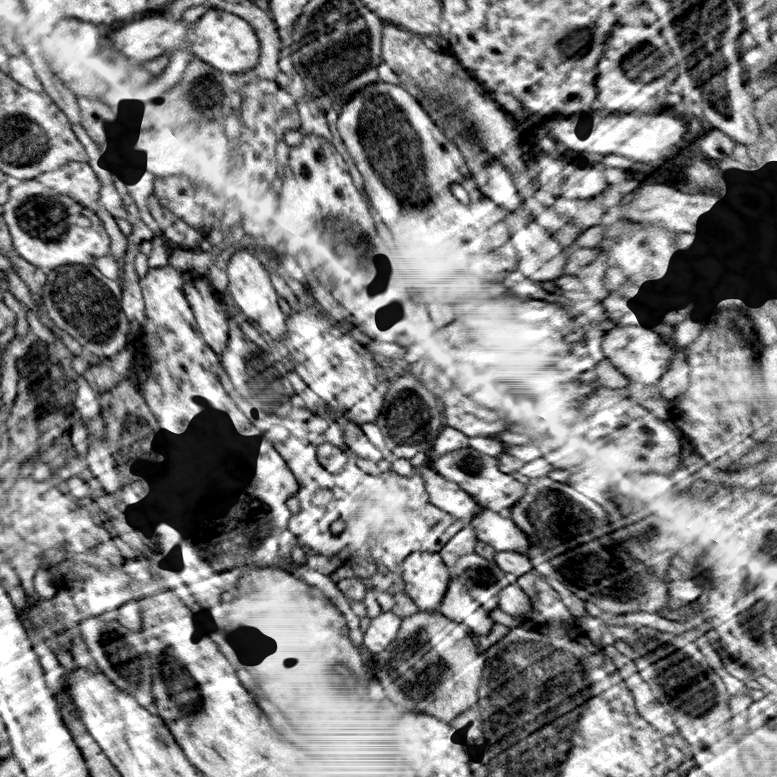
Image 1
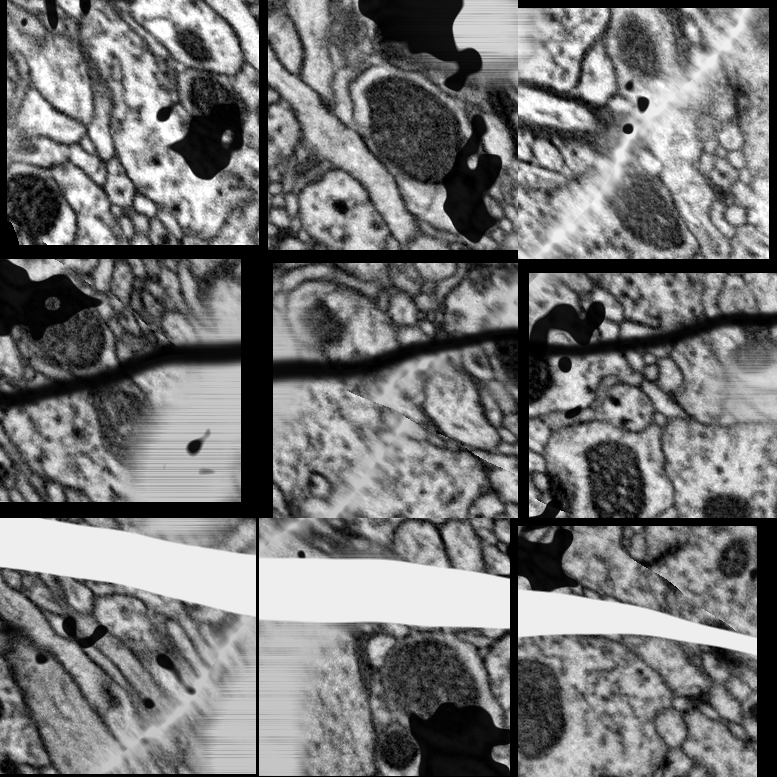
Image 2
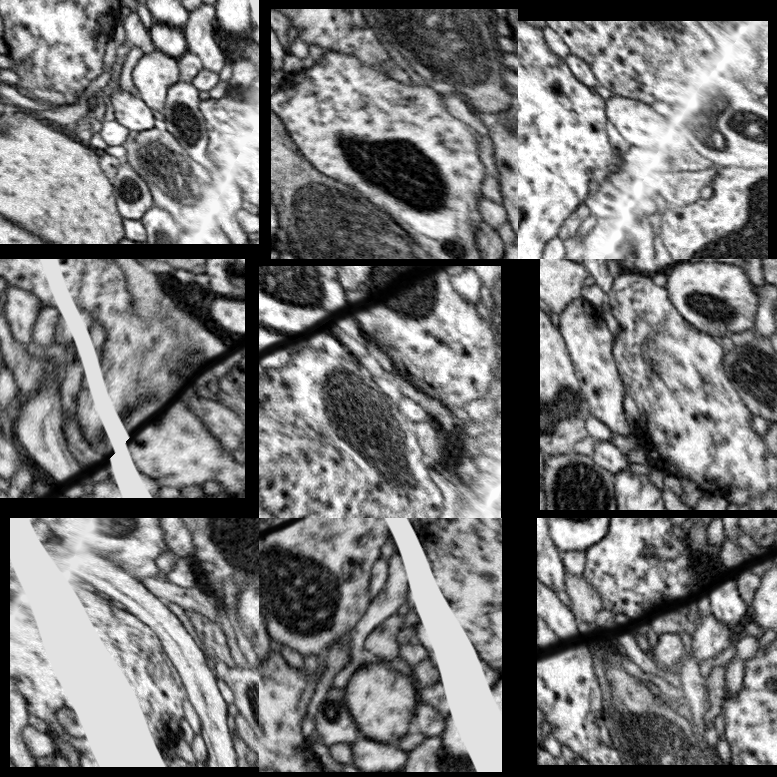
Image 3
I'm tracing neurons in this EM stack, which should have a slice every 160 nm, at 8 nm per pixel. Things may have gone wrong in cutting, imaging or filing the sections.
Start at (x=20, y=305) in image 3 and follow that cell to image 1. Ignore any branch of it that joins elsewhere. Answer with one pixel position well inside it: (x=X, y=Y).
(x=286, y=4)

